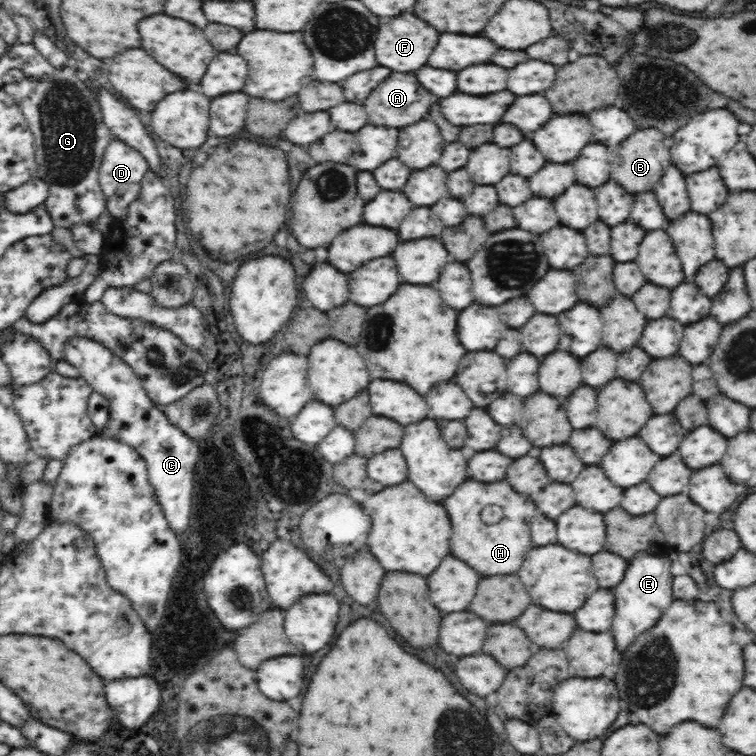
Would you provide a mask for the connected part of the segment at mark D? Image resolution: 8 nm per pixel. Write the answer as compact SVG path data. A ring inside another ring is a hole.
M115 138L106 147L99 168L99 181L107 202L107 211L115 219L126 216L129 204L134 202L140 194L142 178L145 178L148 171L148 161L142 156L142 153L120 139Z

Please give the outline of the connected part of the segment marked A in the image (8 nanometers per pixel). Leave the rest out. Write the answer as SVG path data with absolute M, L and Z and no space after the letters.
M394 72L386 80L382 80L374 88L374 92L370 92L370 96L364 102L364 108L366 108L366 114L368 114L372 124L388 126L388 128L404 128L408 124L414 124L414 122L422 120L424 114L430 110L430 106L436 100L438 100L438 96L434 96L426 88L422 88L422 84L418 82L418 78L414 74Z

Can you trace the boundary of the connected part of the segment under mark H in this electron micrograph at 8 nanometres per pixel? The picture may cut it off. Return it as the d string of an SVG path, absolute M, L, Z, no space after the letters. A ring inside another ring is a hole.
M466 480L442 504L450 516L452 530L454 530L452 540L450 540L452 556L464 560L466 564L470 564L476 572L484 576L512 574L520 568L526 552L532 548L530 522L536 514L536 506L528 496L514 492L510 484L504 480L494 482L494 484ZM488 506L494 506L492 520L484 520L484 514L482 514L484 508ZM496 518L498 522L494 522Z

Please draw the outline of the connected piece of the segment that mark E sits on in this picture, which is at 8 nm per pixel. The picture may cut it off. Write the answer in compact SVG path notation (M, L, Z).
M640 552L630 562L624 580L612 590L614 596L616 596L616 618L611 624L611 630L616 642L616 648L620 652L624 652L634 642L636 636L650 630L650 626L658 620L660 610L664 612L672 604L674 596L672 596L670 564L672 562L668 558L658 558L658 556Z

